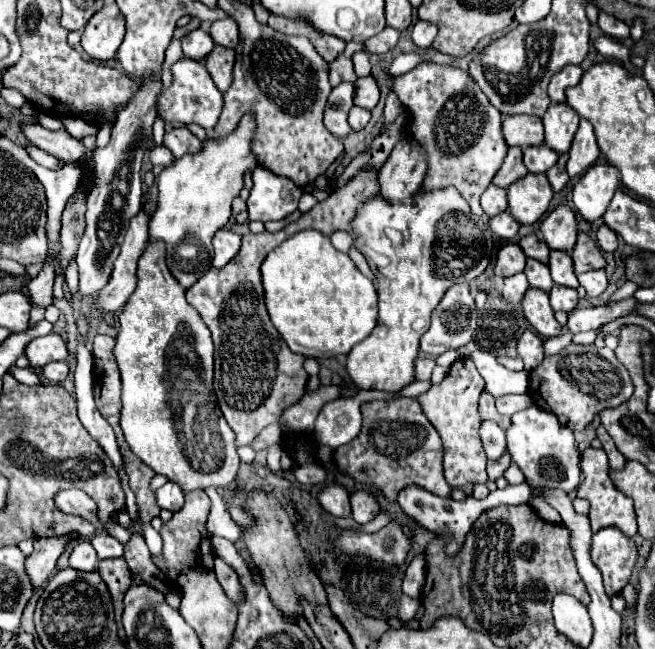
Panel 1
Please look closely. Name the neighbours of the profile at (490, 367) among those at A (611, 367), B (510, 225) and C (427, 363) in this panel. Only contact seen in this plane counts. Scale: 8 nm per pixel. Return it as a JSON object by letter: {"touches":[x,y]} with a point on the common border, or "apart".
{"A":{"touches":[528,382]},"B":"apart","C":"apart"}

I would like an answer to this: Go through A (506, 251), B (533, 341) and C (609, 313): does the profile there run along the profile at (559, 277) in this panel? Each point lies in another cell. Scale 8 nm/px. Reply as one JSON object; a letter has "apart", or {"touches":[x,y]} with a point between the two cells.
{"A":"apart","B":"apart","C":"apart"}

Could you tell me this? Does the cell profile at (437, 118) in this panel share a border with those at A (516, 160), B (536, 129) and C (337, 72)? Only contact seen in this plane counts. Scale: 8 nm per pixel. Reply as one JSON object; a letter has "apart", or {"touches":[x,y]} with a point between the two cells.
{"A":{"touches":[500,165]},"B":{"touches":[502,133]},"C":"apart"}

